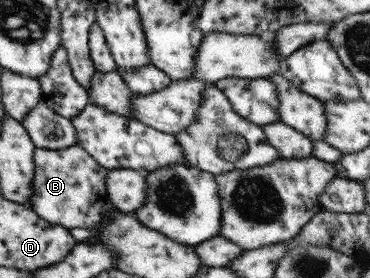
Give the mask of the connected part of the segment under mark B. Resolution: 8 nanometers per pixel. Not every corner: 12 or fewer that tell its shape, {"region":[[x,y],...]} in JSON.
{"region":[[79,145],[35,147],[28,204],[93,232],[115,209],[107,169]]}

